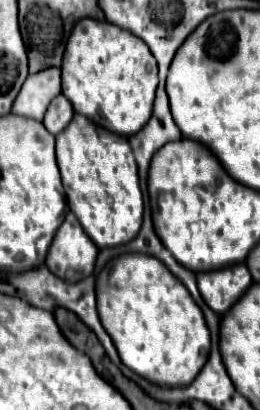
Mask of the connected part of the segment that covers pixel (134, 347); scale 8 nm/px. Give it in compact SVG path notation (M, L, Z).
M124 254L106 264L96 278L98 314L122 364L162 388L184 388L194 382L210 352L210 330L202 310L184 284L156 258Z

